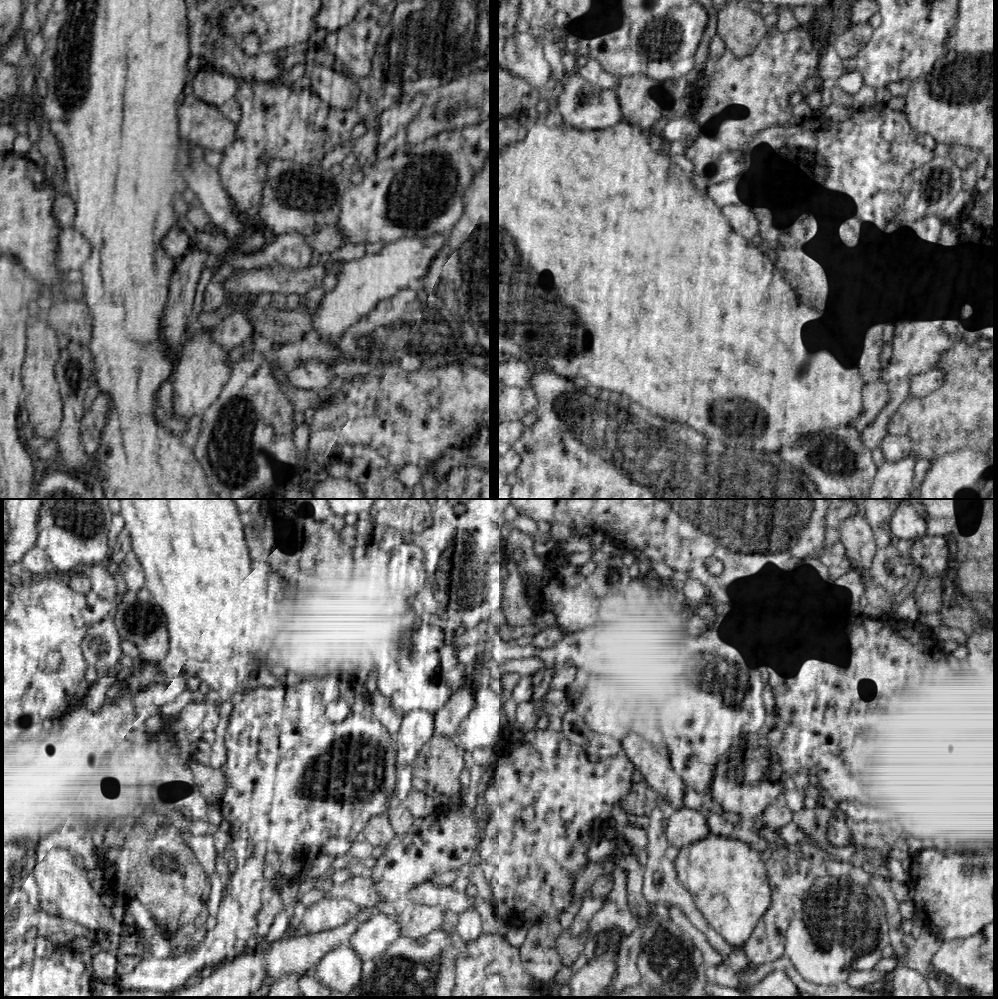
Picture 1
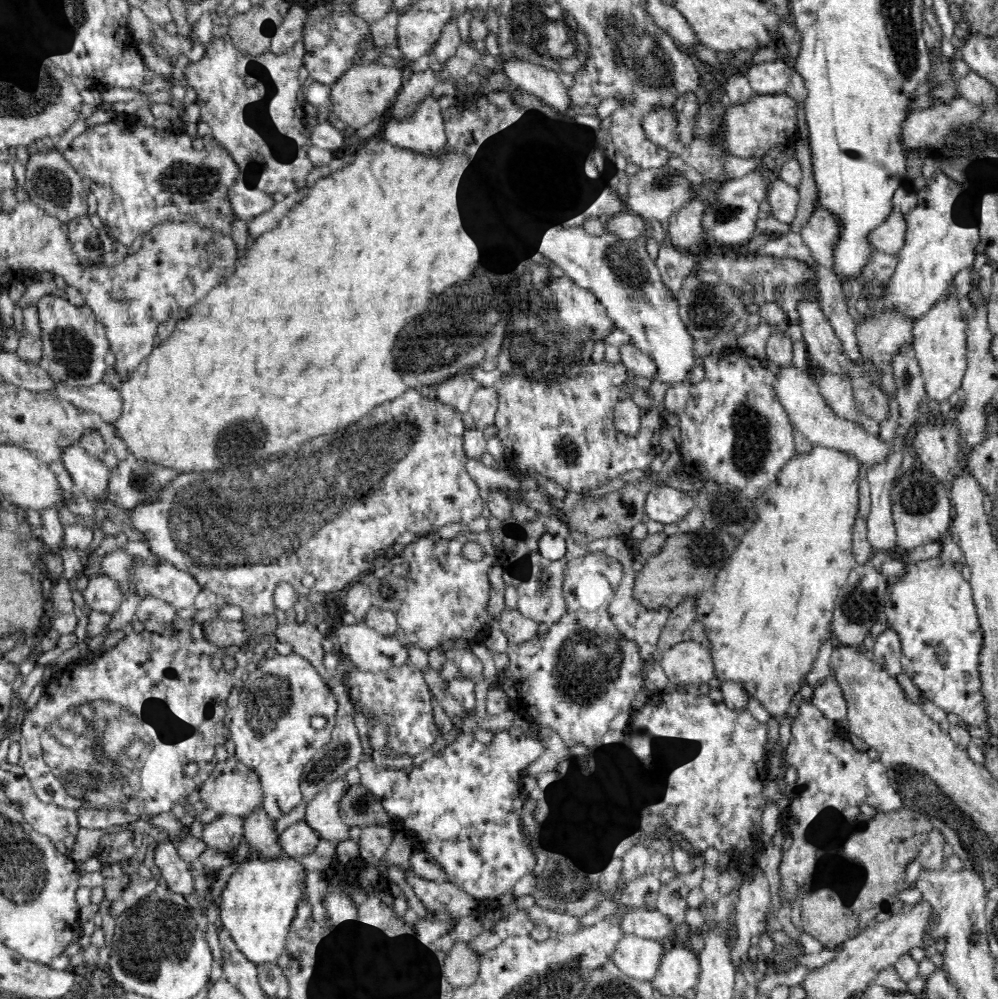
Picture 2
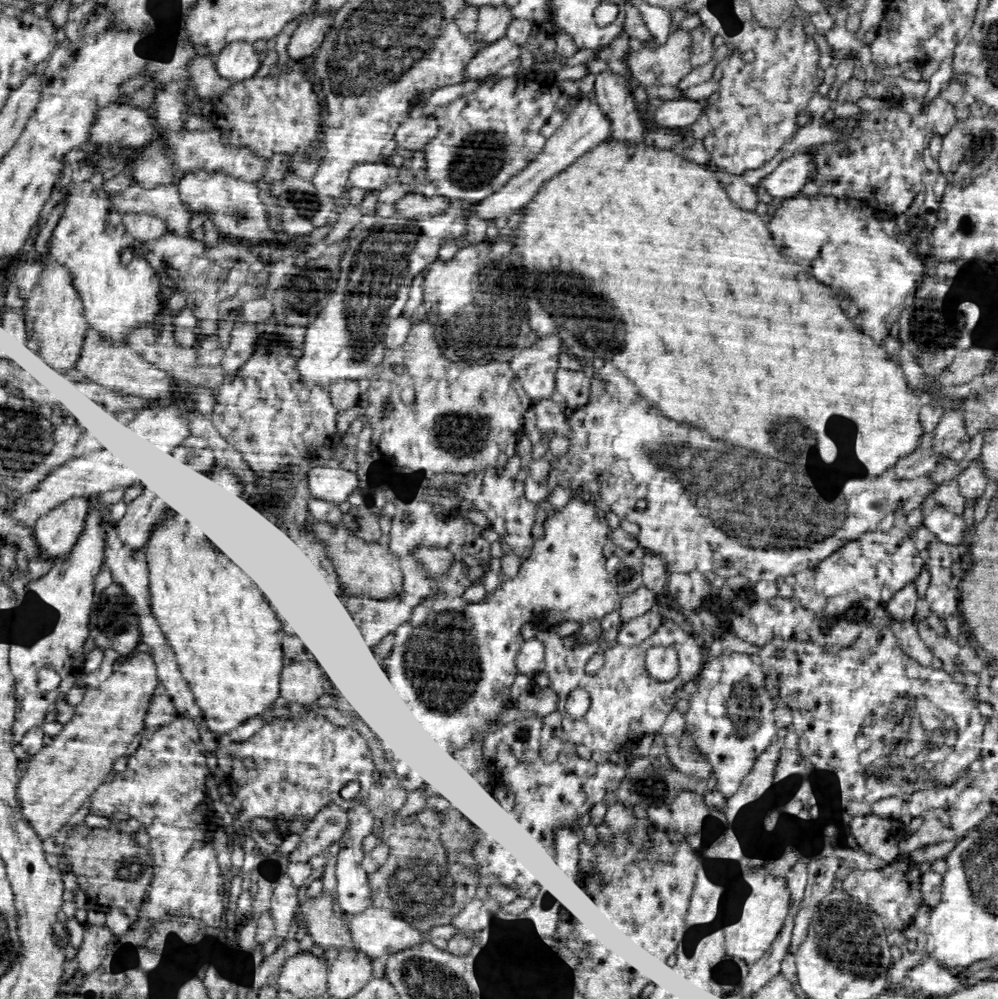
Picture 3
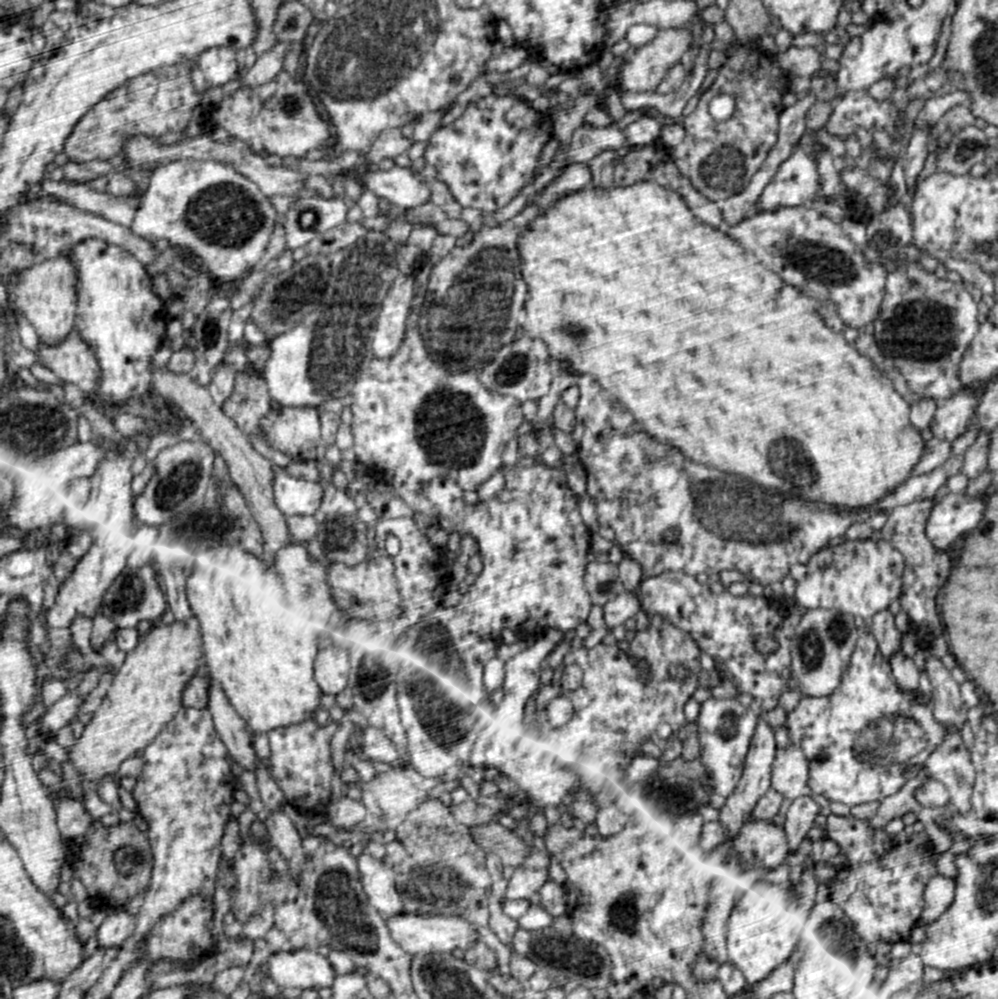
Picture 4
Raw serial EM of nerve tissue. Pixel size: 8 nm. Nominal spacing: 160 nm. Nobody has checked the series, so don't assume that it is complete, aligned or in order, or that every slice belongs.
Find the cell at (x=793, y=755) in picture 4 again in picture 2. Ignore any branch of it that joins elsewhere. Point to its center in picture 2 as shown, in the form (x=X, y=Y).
(x=230, y=789)

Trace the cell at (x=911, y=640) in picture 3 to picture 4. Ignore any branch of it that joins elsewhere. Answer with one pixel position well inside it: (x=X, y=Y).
(x=907, y=674)

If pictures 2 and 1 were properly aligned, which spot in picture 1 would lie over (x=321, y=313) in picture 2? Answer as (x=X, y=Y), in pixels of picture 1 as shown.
(x=677, y=302)

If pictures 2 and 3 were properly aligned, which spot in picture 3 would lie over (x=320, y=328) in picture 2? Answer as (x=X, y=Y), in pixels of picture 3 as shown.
(x=694, y=310)

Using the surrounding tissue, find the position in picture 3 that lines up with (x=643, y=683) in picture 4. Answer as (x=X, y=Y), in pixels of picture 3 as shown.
(x=662, y=673)

